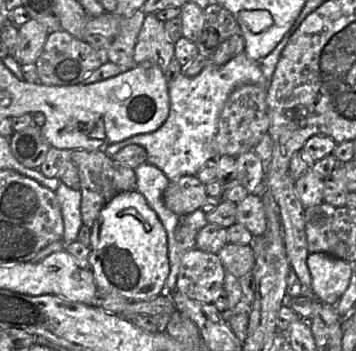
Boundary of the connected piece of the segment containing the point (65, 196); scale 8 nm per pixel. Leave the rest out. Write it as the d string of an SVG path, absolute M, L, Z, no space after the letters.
M60 183L55 191L59 201L64 223L63 242L68 245L78 240L79 229L83 225L81 218L81 192Z

